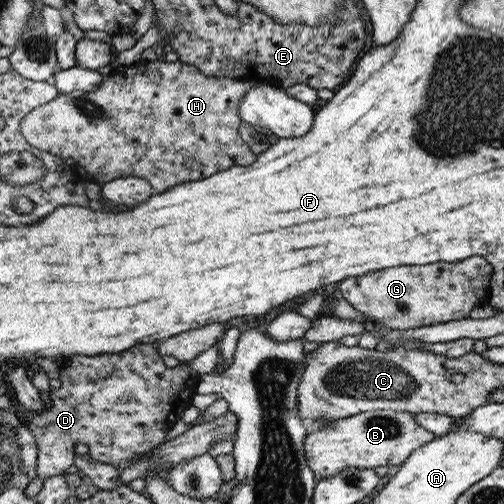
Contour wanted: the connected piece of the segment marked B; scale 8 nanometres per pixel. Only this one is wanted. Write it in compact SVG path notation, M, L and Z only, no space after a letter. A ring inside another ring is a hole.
M363 412L334 420L320 429L309 429L305 435L306 460L309 461L314 476L320 481L342 472L344 468L366 470L386 464L402 466L414 450L435 438L435 435L427 432L426 428L416 424L412 412Z

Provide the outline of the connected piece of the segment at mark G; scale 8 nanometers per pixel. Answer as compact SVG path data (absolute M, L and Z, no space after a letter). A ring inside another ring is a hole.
M470 256L457 263L438 261L423 265L398 265L370 271L366 275L340 281L342 299L370 320L382 322L392 330L469 320L474 307L488 301L492 265L483 256Z

